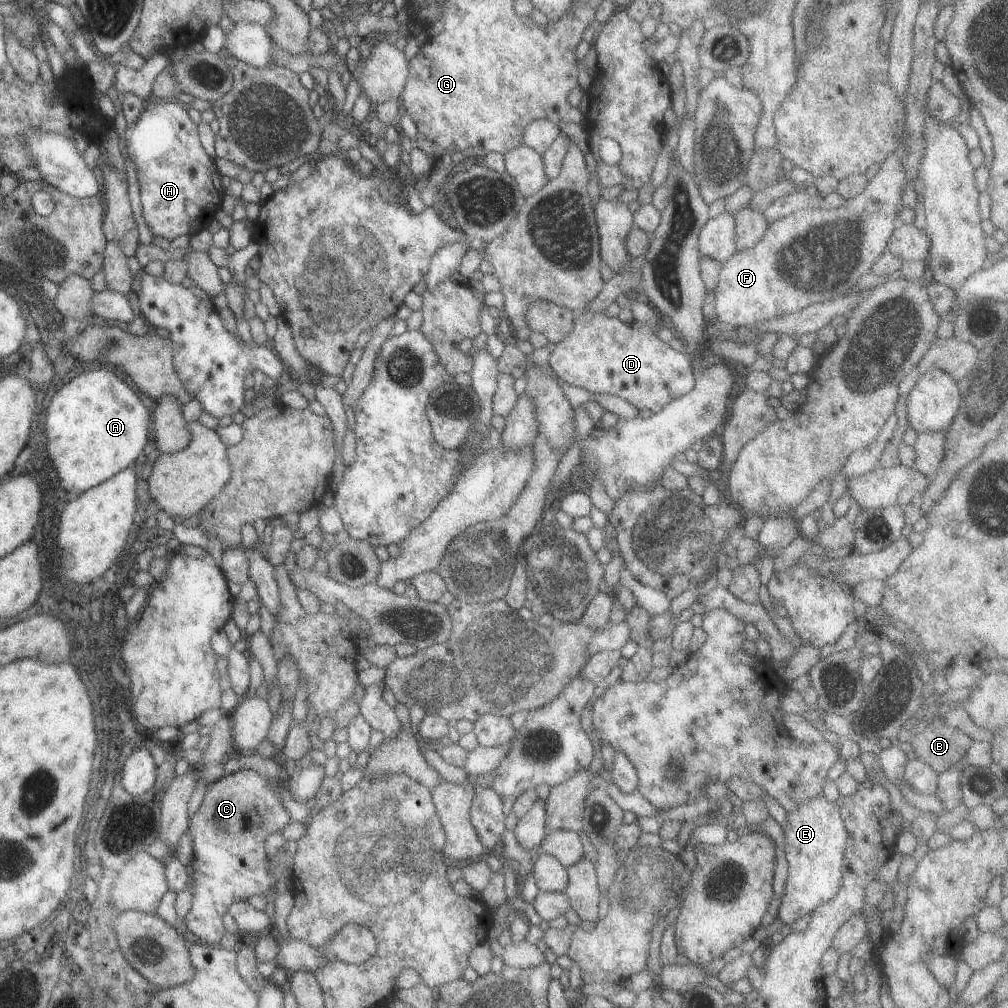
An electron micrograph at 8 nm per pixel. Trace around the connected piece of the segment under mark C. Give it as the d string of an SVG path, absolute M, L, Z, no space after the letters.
M240 769L235 774L223 776L207 784L202 802L197 811L188 818L187 831L191 835L191 862L188 871L193 876L192 902L184 917L187 930L196 936L201 943L217 945L226 932L222 926L223 914L234 901L246 901L252 895L263 896L274 894L275 880L269 876L269 859L264 852L263 844L267 836L279 833L291 822L281 803L281 794L285 790L283 783L271 786L263 774L253 770Z

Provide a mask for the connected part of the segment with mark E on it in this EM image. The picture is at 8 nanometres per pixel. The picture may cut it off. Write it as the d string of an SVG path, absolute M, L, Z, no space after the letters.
M823 795L809 798L793 812L786 812L785 828L782 830L784 858L788 870L777 918L783 925L791 925L830 900L839 890L847 832L838 814L837 804L828 801Z

